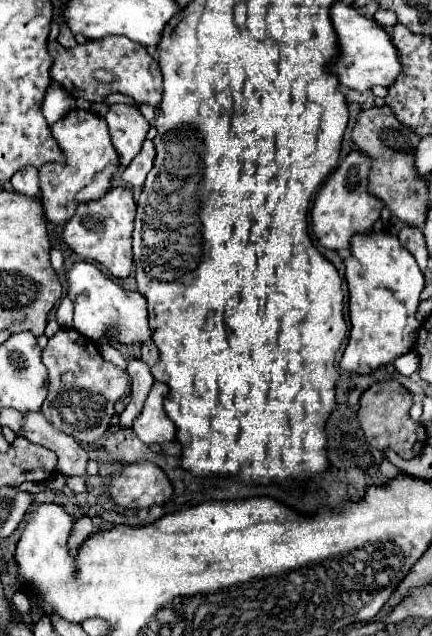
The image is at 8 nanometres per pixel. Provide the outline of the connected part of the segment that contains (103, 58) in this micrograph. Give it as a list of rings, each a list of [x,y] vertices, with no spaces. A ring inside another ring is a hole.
[[[104,37],[104,39],[96,39],[96,41],[86,41],[84,45],[76,45],[74,49],[68,49],[68,51],[62,49],[56,41],[52,41],[52,43],[48,43],[48,53],[50,53],[50,57],[54,59],[52,69],[50,69],[52,79],[58,81],[72,97],[84,97],[84,99],[88,99],[88,101],[102,101],[108,93],[124,93],[124,95],[132,97],[138,105],[148,103],[148,105],[154,107],[154,109],[156,109],[156,107],[160,105],[160,101],[162,101],[163,77],[160,72],[160,67],[158,67],[158,61],[154,61],[154,57],[146,51],[144,45],[134,43],[134,41],[126,39],[126,37]],[[100,69],[108,71],[108,73],[114,77],[114,81],[112,81],[112,83],[100,83],[100,81],[94,77],[94,73],[100,71]]]

